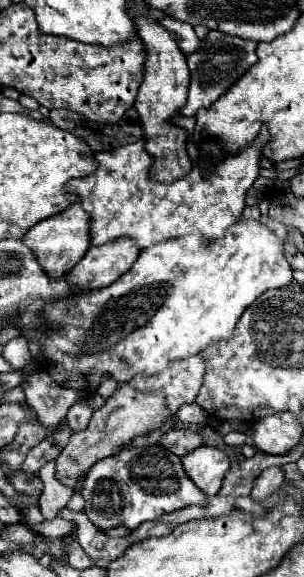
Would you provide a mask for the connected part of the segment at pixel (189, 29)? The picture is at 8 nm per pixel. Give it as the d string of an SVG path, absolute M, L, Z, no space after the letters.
M165 16L165 18L159 20L159 22L173 34L173 38L177 40L177 44L179 44L179 48L181 48L183 54L191 54L191 52L197 50L199 38L197 38L193 26L185 24L185 22L181 22L181 20L173 20L173 18L169 18L169 16Z

